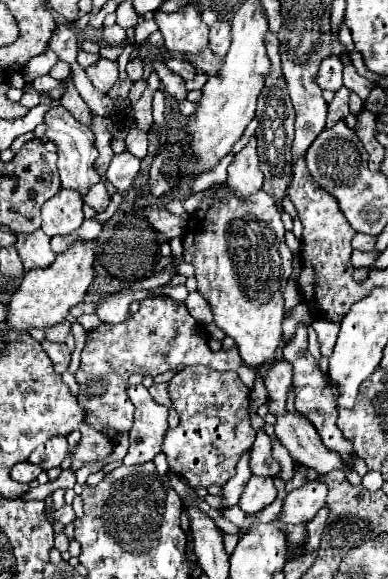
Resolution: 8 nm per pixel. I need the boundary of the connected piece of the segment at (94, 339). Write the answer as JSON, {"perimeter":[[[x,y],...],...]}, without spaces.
{"perimeter":[[[166,296],[144,300],[140,310],[122,324],[100,324],[96,330],[88,332],[80,368],[74,374],[80,388],[76,400],[84,410],[84,422],[96,432],[112,428],[114,436],[110,440],[118,444],[118,434],[128,432],[134,421],[135,407],[127,395],[128,376],[147,372],[154,378],[178,364],[202,364],[218,372],[244,366],[236,346],[232,346],[232,350],[222,350],[222,354],[212,352],[206,344],[204,328],[188,314],[184,304]]]}

